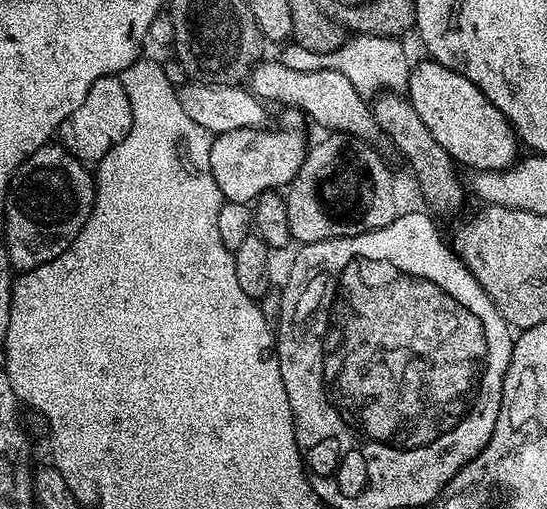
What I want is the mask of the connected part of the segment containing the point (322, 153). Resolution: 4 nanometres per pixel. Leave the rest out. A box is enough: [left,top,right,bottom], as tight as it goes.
[284,133,400,243]

